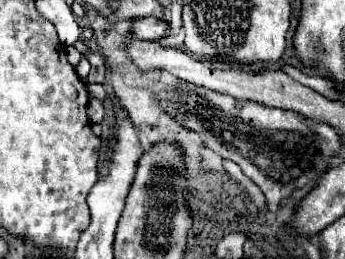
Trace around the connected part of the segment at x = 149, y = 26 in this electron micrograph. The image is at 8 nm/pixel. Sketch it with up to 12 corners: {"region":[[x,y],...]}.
{"region":[[137,18],[131,32],[141,40],[161,40],[169,22]]}

